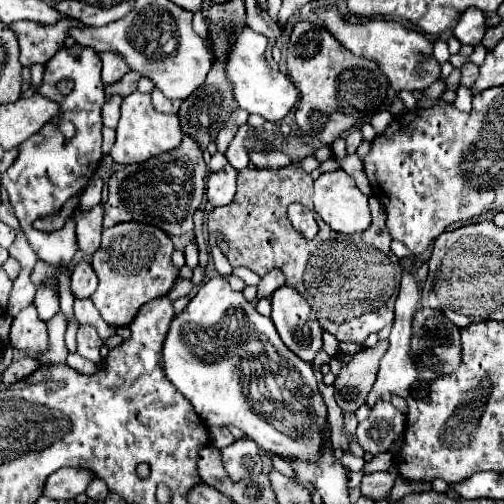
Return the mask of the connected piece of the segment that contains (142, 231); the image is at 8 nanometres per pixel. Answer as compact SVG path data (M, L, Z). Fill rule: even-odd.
M121 222L103 230L101 246L91 256L93 270L99 278L99 288L95 290L91 300L109 326L119 328L131 324L145 302L161 298L173 288L179 270L173 266L171 254L173 242L161 228L155 228L151 224Z

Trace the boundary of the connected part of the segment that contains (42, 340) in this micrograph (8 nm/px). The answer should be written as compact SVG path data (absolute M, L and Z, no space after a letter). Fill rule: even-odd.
M29 306L29 308L21 310L13 318L11 332L9 332L9 340L11 340L11 346L13 348L19 348L19 350L45 352L49 348L47 328L39 320L35 306Z

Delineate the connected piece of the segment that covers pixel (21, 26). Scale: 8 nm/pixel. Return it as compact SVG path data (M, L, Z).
M61 18L51 26L39 26L39 22L27 22L27 20L13 22L11 28L17 34L21 46L21 58L19 58L21 64L25 66L47 64L53 58L53 54L63 48L69 30L75 26L85 24L73 18Z

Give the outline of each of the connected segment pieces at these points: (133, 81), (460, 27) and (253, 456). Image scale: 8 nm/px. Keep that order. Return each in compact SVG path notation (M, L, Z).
M133 70L119 82L113 82L111 86L105 86L105 96L129 96L131 92L137 90L137 82L139 82L139 74L135 74Z
M475 8L465 10L465 14L461 14L455 30L451 30L451 32L461 44L477 46L485 34L485 14Z
M235 440L231 446L221 450L223 466L231 480L257 476L261 472L261 452L251 440Z

